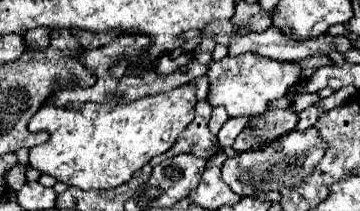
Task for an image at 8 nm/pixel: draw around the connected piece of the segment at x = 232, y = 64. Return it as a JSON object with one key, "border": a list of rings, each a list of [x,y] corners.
{"border":[[[205,38],[193,52],[193,60],[205,64],[209,70],[207,70],[207,78],[209,78],[209,96],[207,96],[207,102],[215,108],[215,106],[223,106],[227,110],[227,114],[231,118],[239,118],[239,116],[251,116],[251,114],[261,114],[269,108],[269,102],[273,100],[279,100],[281,96],[287,94],[289,86],[293,86],[297,80],[299,80],[299,66],[297,64],[291,64],[291,62],[275,62],[275,60],[269,60],[269,58],[263,58],[259,54],[253,54],[253,52],[247,52],[247,54],[241,54],[241,56],[225,56],[221,60],[213,60],[211,58],[211,52],[213,52],[213,46],[215,42],[211,38]]]}

